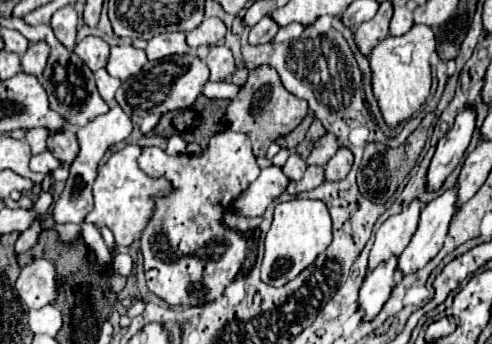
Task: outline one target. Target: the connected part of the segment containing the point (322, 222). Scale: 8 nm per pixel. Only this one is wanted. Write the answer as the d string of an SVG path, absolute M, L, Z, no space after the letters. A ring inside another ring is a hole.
M291 199L275 207L271 229L265 237L265 255L261 265L261 281L273 287L281 287L295 279L305 267L309 267L319 253L331 243L331 217L323 201Z

